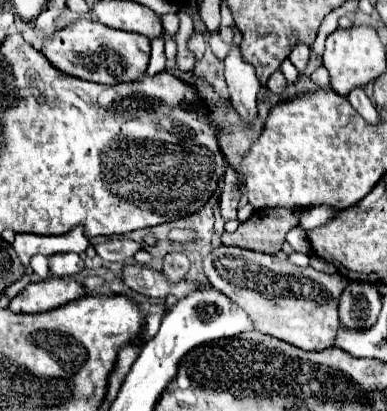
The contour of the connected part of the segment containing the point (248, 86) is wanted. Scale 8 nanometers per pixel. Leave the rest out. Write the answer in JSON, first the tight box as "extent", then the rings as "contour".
{"extent":[219,27,262,122],"contour":[[[232,27],[220,28],[219,34],[224,42],[230,44],[230,52],[224,58],[226,64],[224,74],[226,74],[232,106],[250,122],[258,112],[256,96],[262,86],[254,74],[254,68],[248,62],[244,62],[240,48],[232,42],[234,35]]]}

